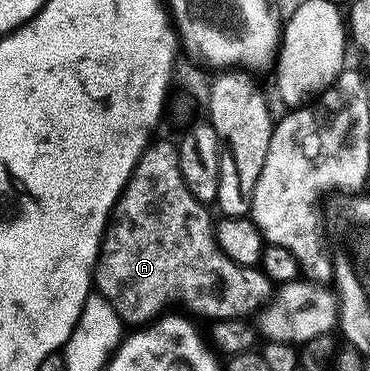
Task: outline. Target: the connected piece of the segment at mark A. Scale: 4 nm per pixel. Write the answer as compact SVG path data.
M173 139L157 140L147 144L142 151L142 157L110 214L110 223L106 225L98 251L98 263L94 266L92 284L97 295L105 298L126 326L145 326L158 319L165 309L162 307L170 299L180 300L189 313L195 317L207 316L210 322L253 317L270 303L275 285L262 273L261 267L241 268L220 250L214 237L215 221L210 220L211 209L188 190L184 174L180 174L177 143Z

